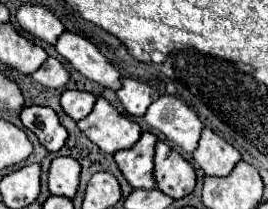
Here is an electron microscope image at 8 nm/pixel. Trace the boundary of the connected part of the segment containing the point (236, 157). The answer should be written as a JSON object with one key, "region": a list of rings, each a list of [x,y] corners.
{"region":[[[204,129],[198,149],[194,151],[194,159],[206,175],[222,177],[232,173],[232,169],[242,159],[242,155],[238,153],[238,149],[234,149],[228,141],[224,141],[212,129]]]}

